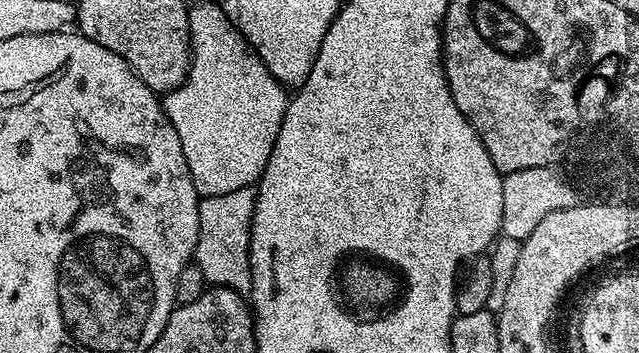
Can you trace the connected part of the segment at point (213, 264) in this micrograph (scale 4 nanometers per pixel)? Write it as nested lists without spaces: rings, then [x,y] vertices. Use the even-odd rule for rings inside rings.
[[[242,187],[227,194],[201,197],[198,203],[200,230],[194,262],[200,266],[207,283],[215,287],[249,293],[251,286],[250,238],[251,220],[257,193],[253,187]]]

